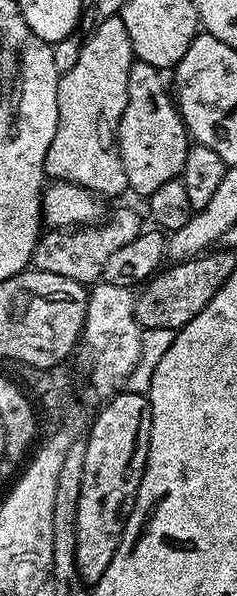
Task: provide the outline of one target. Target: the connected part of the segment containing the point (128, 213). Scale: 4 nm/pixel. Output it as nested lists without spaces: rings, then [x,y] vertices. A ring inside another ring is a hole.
[[[119,208],[97,224],[89,224],[74,230],[47,230],[40,235],[37,246],[31,255],[30,267],[45,274],[61,274],[61,278],[73,278],[73,282],[84,286],[102,281],[105,261],[121,250],[133,238],[144,231],[145,220],[131,208]]]

